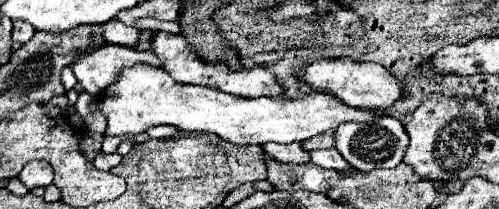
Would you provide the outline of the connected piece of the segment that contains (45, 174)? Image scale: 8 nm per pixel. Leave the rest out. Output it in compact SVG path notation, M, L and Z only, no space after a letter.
M31 160L23 166L19 180L33 190L35 186L49 186L53 182L53 168L47 160Z

